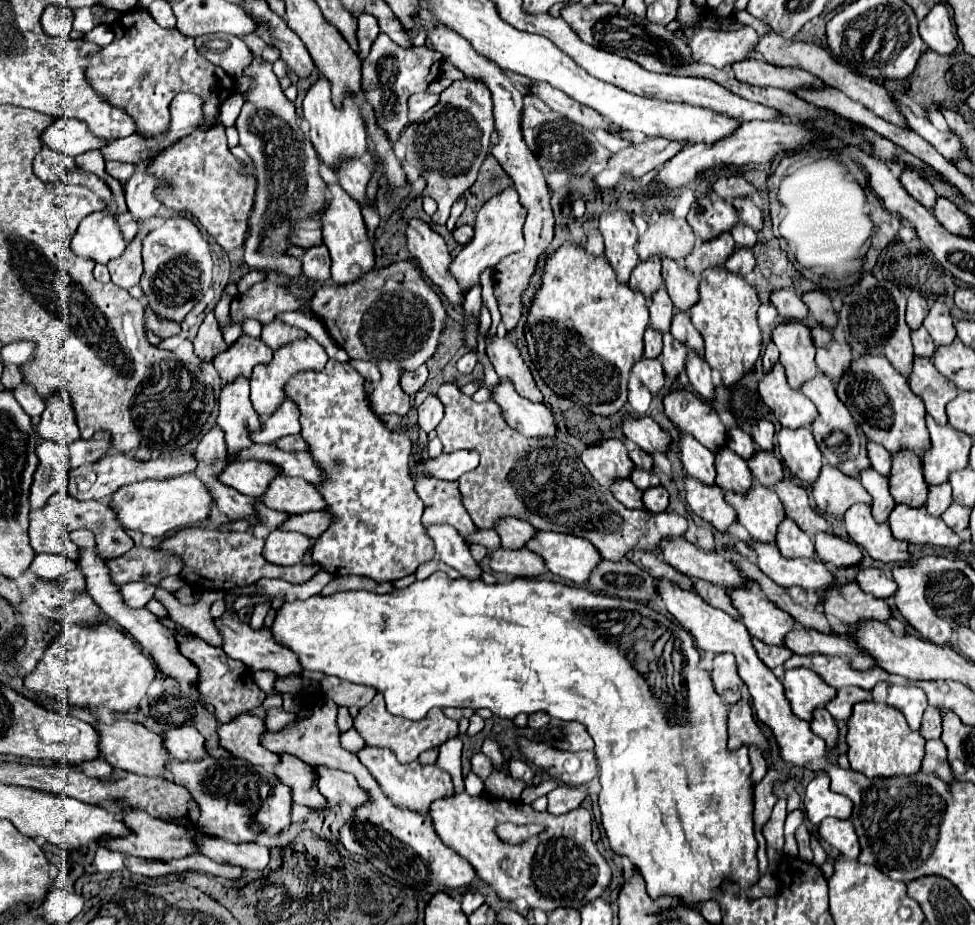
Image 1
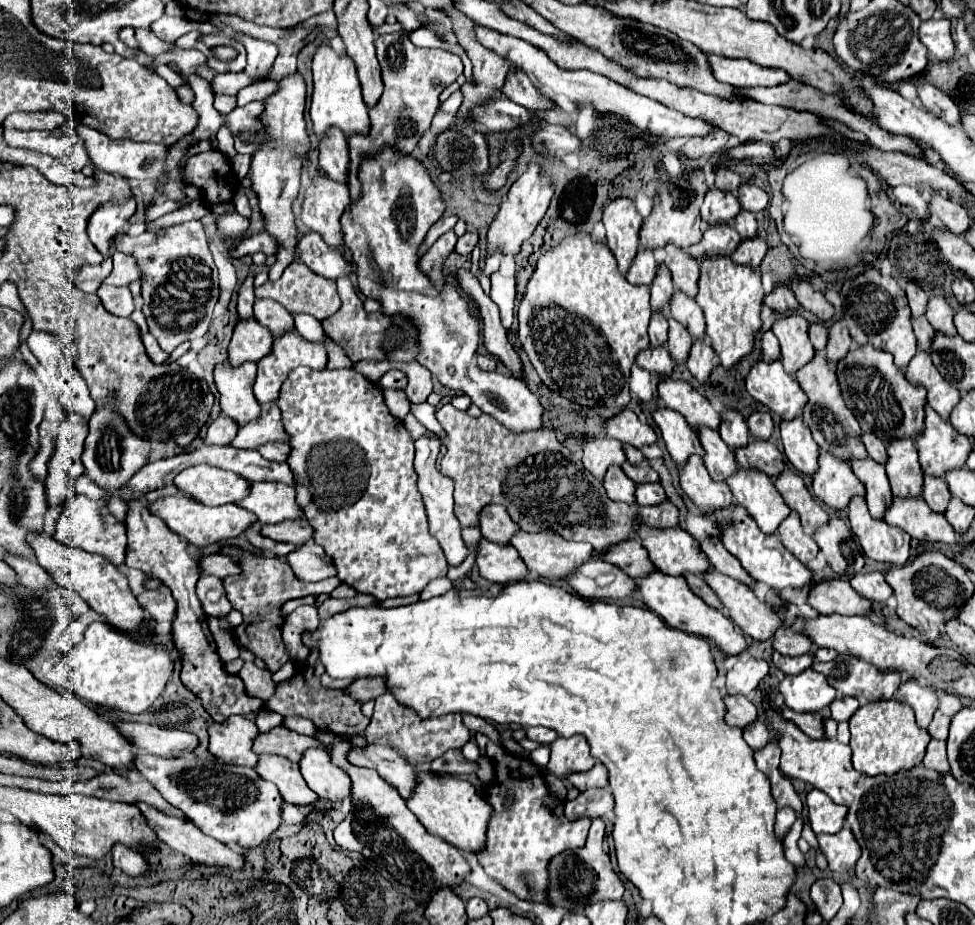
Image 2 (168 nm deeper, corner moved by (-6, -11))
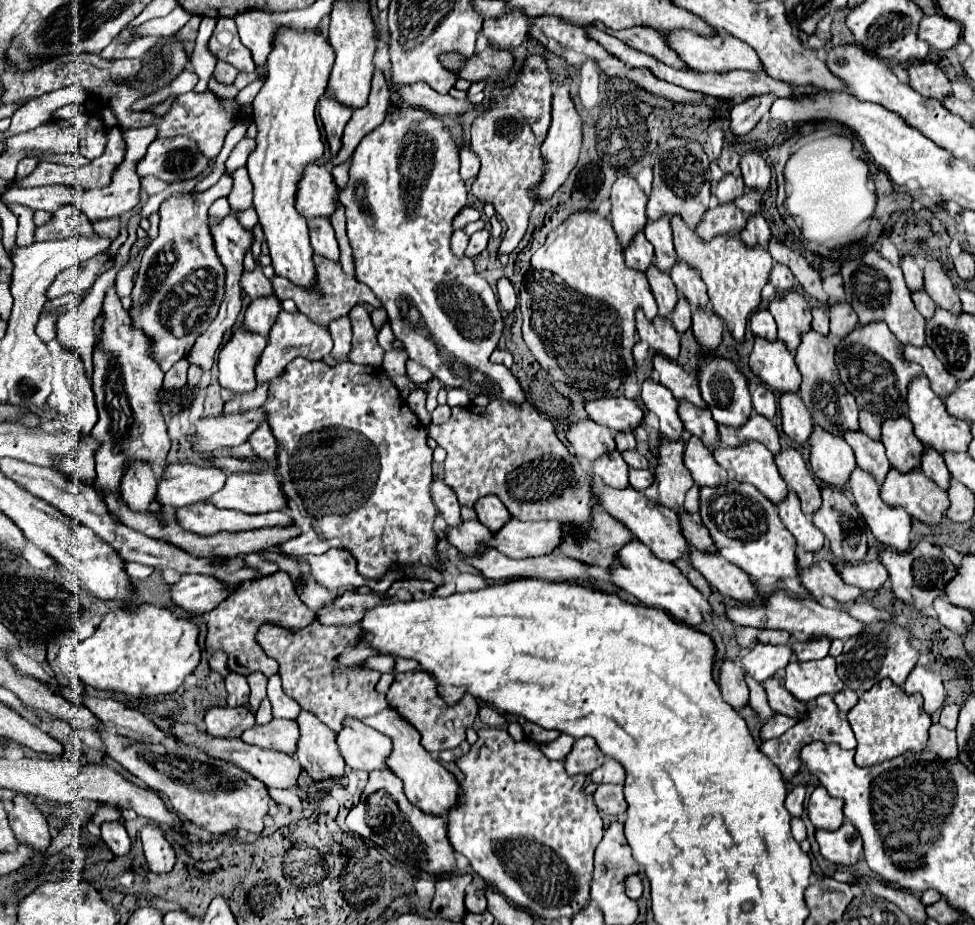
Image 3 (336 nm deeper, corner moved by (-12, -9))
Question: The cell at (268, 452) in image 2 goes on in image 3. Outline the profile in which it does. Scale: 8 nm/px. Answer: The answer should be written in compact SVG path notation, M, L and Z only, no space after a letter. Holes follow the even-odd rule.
M260 423L256 427L256 431L248 437L248 443L252 445L252 449L260 455L260 457L276 457L276 439L270 433L268 423Z

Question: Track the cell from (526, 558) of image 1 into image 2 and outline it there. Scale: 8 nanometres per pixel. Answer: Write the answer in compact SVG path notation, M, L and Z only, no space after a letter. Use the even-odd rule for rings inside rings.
M486 539L480 541L476 565L484 579L500 585L510 581L524 581L530 575L526 563L522 563L518 551L514 551L512 545L496 545Z

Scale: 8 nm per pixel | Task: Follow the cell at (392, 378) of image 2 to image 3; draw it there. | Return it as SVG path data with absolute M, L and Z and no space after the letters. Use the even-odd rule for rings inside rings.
M408 361L408 377L414 381L414 383L426 383L432 379L432 373L430 369L424 369L422 365L418 365L416 361Z

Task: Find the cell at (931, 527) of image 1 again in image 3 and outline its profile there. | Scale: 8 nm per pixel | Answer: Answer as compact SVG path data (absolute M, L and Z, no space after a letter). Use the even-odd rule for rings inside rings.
M890 467L884 483L880 485L880 495L890 505L900 505L926 525L940 523L948 509L948 493L928 479L920 467L908 473Z

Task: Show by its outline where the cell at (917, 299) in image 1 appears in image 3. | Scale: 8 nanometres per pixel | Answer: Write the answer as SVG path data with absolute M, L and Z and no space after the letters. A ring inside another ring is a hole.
M904 255L900 259L900 267L902 267L904 279L908 283L908 289L920 289L924 279L922 279L922 269L920 269L920 265L916 265L914 257L912 255Z

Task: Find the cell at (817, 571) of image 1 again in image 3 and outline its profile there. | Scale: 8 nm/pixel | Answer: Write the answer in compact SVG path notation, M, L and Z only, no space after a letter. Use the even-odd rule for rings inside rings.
M728 481L718 487L700 487L700 515L708 527L718 553L746 571L752 579L760 577L798 577L794 555L794 535L776 513L776 505L750 483Z

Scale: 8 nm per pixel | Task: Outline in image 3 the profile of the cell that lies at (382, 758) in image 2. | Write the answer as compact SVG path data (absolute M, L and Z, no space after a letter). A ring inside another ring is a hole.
M354 717L344 719L336 743L346 765L364 771L382 769L388 753L392 751L392 743L386 735L364 725L362 721L356 721Z

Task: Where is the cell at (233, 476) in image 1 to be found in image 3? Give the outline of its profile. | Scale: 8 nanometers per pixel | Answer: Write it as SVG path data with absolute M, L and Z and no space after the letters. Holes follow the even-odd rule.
M170 463L158 479L156 501L164 507L186 507L202 503L224 485L226 473L220 467L198 467L192 463Z

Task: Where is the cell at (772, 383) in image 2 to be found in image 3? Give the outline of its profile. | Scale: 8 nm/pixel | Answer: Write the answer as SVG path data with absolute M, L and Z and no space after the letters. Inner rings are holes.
M756 337L750 353L750 367L770 389L782 393L796 393L800 389L800 371L794 363L794 353L790 353L780 339L768 341Z

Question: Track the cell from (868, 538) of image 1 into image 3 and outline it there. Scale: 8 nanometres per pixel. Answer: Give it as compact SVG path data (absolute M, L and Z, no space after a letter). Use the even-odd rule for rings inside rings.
M856 467L848 479L848 487L874 537L890 549L906 551L910 545L910 515L902 507L890 507L882 501L872 473Z

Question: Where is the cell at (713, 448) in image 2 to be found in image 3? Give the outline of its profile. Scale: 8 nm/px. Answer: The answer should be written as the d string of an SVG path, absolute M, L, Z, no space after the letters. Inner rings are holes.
M680 401L678 403L678 415L684 423L684 429L696 437L700 437L704 441L706 447L716 449L718 445L718 423L712 421L712 415L708 413L708 409L696 407L688 401Z

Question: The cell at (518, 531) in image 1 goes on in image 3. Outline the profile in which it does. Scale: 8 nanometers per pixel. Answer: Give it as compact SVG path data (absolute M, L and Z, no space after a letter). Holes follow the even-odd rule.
M496 495L480 497L474 503L474 511L478 515L478 521L486 525L492 533L496 533L496 529L500 529L500 525L504 525L504 521L510 519L510 513L504 509L502 501Z

